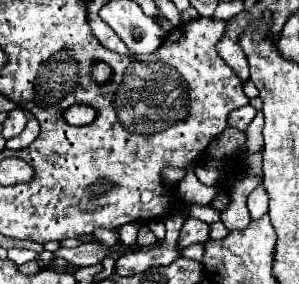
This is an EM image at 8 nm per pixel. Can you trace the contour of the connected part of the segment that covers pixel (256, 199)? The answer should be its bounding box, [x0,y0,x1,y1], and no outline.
[247,182,269,218]

